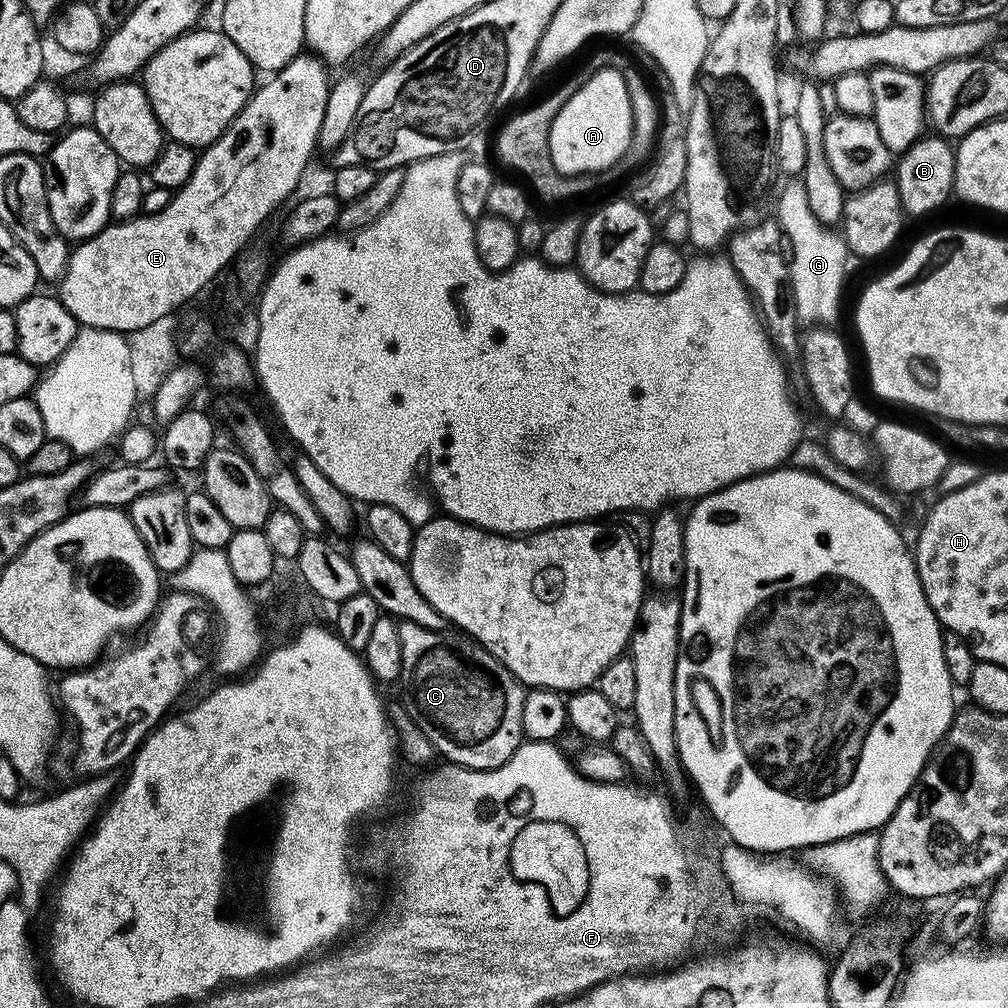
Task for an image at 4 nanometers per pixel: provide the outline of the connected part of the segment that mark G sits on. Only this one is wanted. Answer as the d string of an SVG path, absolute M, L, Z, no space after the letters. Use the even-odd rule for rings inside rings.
M788 182L776 212L790 245L790 295L796 306L797 321L804 326L829 326L839 321L842 316L840 291L844 288L844 259L850 256L843 235L814 218L806 202L803 183Z

